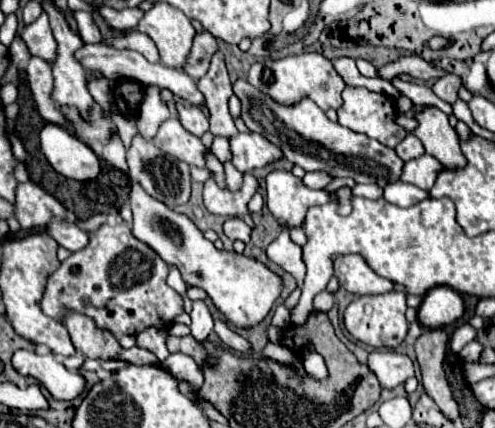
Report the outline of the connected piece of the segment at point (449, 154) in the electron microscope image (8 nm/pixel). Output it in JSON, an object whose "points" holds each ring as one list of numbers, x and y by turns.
{"points":[[429,107,417,115,417,135,429,155,433,155,445,169,465,167,465,157,459,147,459,137,449,125,449,119,437,107]]}

